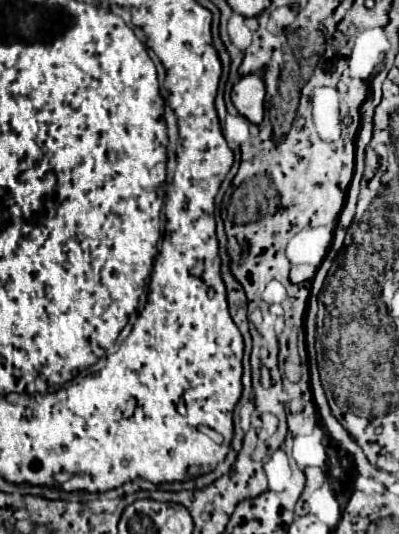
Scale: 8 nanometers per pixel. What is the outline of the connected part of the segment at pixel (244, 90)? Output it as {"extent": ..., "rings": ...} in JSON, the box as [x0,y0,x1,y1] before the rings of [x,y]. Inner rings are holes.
{"extent":[232,74,266,124],"rings":[[[256,74],[242,78],[232,88],[232,102],[236,110],[252,124],[260,124],[264,120],[264,96],[266,96],[264,82]]]}

